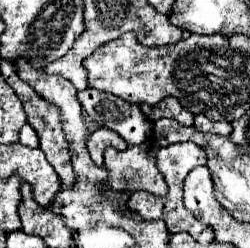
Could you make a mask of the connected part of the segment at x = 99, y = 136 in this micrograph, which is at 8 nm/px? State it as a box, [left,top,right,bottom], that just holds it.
[88,126,128,166]

